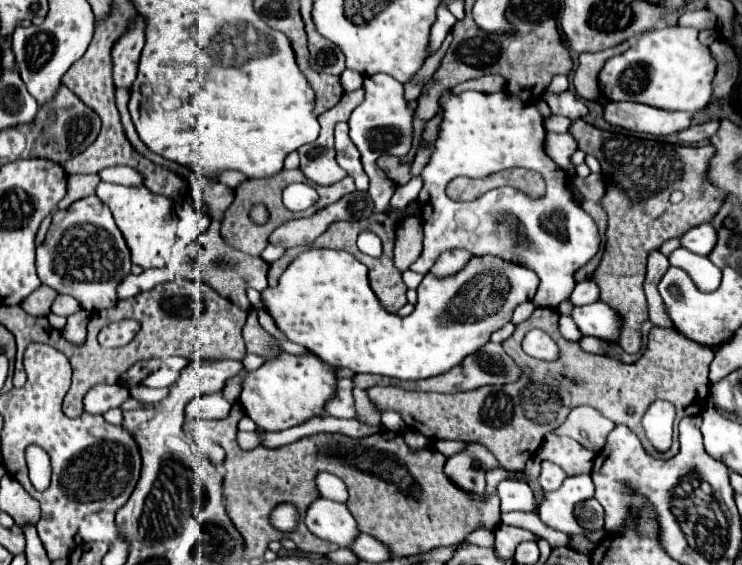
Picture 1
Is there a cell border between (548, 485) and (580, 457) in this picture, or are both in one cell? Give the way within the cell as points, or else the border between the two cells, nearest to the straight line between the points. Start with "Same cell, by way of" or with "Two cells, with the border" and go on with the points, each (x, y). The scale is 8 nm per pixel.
Two cells, with the border (540, 462), (551, 461), (551, 463), (555, 463), (555, 465), (561, 467), (561, 469), (563, 469), (563, 471), (565, 471), (565, 473), (568, 476)

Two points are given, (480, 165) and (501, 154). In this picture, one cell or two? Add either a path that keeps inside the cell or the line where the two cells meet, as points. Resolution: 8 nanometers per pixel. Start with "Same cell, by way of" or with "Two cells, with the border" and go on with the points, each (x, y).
Same cell, by way of (489, 154)

